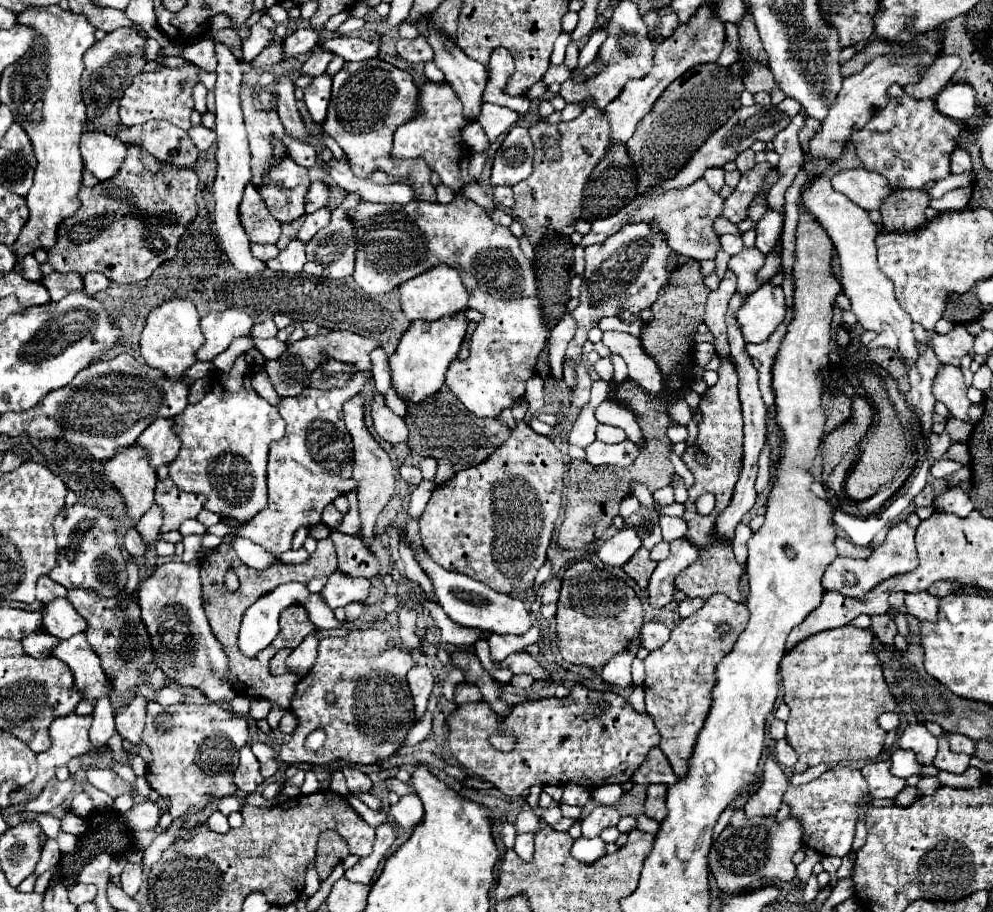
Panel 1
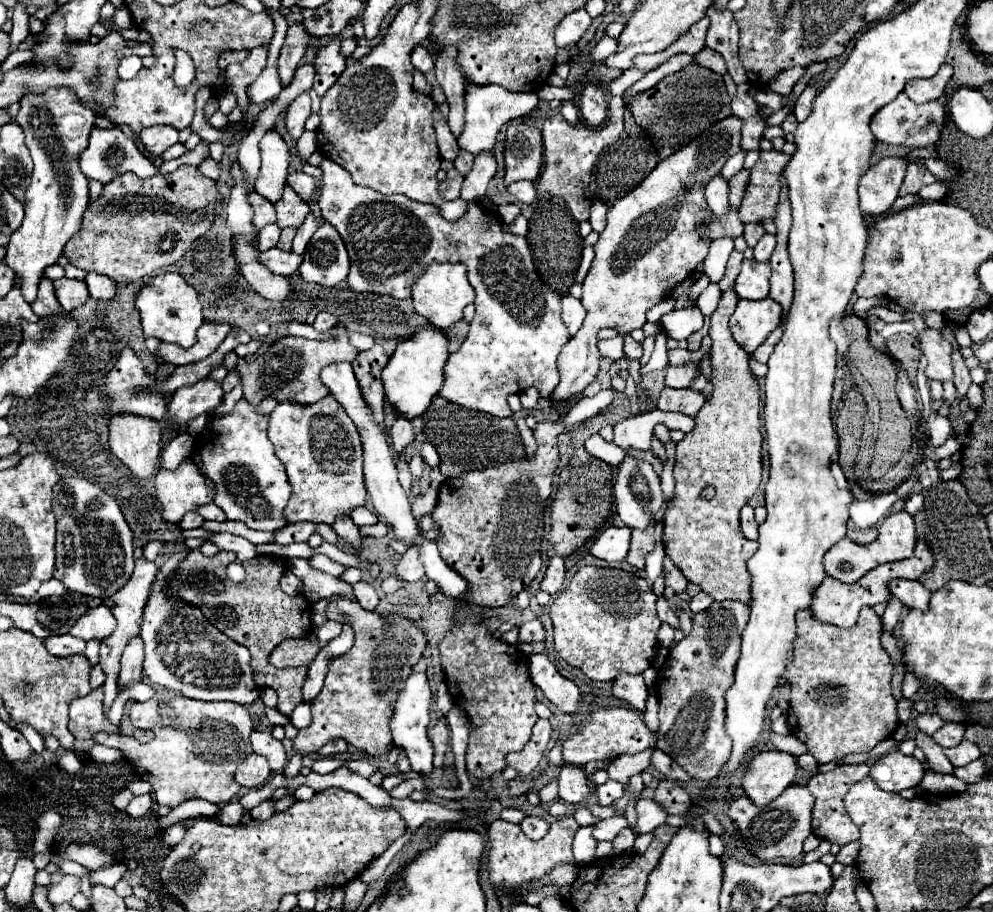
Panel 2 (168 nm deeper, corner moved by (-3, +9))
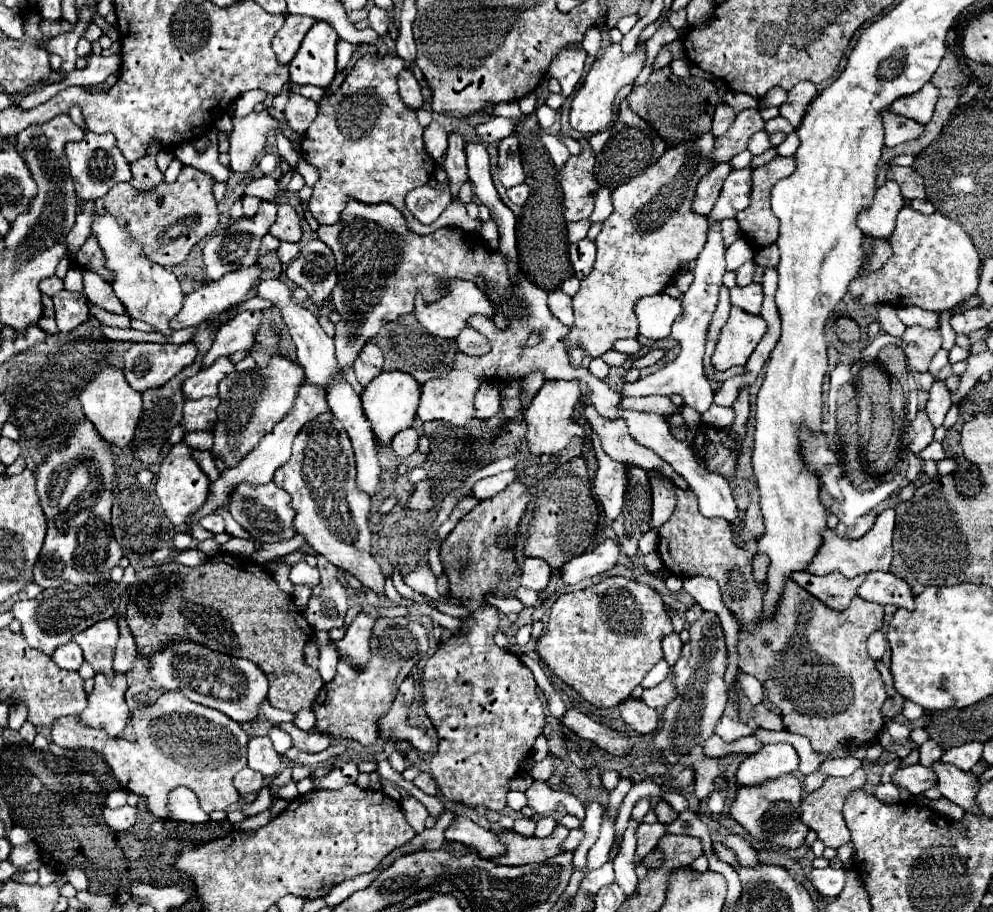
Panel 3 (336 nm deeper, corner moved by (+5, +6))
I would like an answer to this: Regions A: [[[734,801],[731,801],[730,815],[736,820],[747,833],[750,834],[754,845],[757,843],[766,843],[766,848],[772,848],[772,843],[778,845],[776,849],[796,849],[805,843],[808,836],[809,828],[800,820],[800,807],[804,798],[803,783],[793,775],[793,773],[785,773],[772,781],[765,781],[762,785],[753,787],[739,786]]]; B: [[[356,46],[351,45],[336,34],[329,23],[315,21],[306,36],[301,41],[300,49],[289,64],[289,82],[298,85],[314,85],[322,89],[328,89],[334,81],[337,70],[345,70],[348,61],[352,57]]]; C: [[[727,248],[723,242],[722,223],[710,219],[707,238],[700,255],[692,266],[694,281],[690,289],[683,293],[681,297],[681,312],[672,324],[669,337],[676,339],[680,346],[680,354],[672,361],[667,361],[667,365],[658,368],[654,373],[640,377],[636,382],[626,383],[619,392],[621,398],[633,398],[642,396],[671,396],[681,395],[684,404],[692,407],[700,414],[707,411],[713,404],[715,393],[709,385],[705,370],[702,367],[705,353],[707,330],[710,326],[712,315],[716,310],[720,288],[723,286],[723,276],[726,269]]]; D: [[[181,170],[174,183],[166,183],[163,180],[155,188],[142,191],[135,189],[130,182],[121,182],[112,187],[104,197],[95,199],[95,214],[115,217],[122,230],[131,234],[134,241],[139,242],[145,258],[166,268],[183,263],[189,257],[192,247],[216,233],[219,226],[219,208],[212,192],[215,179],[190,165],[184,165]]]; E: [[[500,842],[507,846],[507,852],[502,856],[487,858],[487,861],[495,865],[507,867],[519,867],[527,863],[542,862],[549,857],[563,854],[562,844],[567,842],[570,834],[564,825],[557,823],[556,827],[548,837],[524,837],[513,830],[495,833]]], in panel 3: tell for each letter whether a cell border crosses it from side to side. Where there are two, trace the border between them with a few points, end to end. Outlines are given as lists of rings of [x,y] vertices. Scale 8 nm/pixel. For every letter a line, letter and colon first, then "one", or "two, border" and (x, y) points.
A: one
B: two, border (339, 39), (335, 43), (337, 69)
C: one
D: one
E: one

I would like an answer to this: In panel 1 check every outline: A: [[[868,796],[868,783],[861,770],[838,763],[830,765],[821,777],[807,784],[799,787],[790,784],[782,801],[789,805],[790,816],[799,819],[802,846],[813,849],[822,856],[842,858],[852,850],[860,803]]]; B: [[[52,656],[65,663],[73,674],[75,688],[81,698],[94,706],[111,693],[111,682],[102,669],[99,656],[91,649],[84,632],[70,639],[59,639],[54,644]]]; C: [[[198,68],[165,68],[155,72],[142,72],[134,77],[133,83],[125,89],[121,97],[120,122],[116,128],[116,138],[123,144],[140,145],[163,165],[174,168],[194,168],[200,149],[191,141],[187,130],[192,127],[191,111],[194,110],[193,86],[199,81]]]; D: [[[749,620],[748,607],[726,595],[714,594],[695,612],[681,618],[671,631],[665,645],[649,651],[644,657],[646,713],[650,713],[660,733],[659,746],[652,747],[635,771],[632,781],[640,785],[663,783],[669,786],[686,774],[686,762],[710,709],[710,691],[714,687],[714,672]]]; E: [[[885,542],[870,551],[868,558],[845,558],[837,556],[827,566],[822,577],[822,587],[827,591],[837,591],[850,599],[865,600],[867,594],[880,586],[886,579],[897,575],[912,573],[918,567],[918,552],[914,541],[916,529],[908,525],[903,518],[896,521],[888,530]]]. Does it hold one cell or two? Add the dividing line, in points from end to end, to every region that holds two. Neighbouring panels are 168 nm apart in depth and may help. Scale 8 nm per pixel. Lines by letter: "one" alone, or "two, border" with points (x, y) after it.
A: one
B: one
C: two, border (120, 122), (130, 126), (152, 119), (163, 119), (186, 130)
D: two, border (657, 746), (661, 749), (672, 771), (678, 777)
E: one

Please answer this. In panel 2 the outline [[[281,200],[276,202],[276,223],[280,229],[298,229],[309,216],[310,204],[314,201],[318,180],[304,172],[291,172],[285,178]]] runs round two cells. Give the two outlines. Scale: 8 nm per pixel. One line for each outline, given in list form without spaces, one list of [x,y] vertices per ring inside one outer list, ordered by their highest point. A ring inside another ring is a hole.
[[[291,172],[286,175],[286,186],[294,190],[302,200],[311,204],[316,196],[318,180],[304,172]]]
[[[284,187],[283,196],[281,200],[276,202],[276,223],[280,229],[295,228],[298,229],[305,218],[309,216],[310,204],[302,200],[294,190],[289,187]]]

